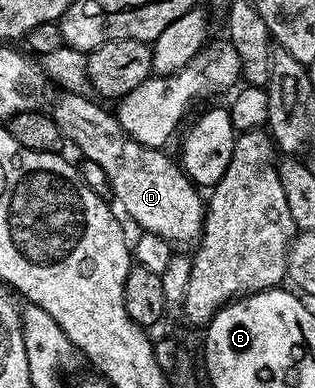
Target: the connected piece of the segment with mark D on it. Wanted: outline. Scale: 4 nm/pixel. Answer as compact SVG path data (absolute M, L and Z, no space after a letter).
M63 91L62 97L54 104L52 115L56 126L60 126L63 137L70 140L83 153L85 159L96 162L108 174L108 182L114 191L113 199L122 203L122 208L139 224L142 232L151 232L160 238L164 238L171 246L177 244L197 245L202 238L202 224L206 221L206 204L204 196L201 196L199 189L193 180L186 175L181 163L174 160L160 148L149 148L140 142L136 142L118 124L117 115L113 111L105 112L103 105L97 99L90 96L81 96L78 93Z

